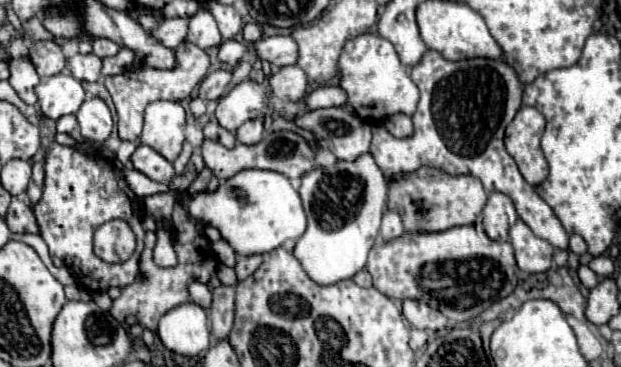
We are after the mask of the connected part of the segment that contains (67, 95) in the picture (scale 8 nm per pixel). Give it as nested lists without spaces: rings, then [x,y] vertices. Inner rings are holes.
[[[57,73],[37,85],[37,97],[43,115],[57,121],[59,117],[71,115],[81,107],[85,99],[85,89],[75,77]]]

